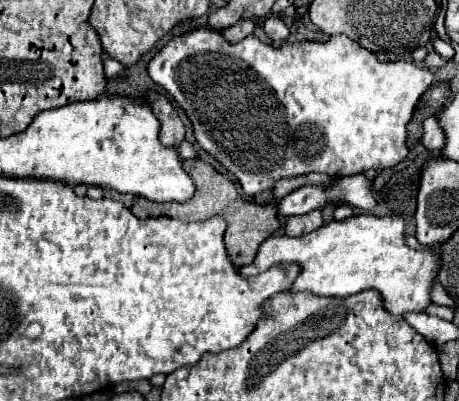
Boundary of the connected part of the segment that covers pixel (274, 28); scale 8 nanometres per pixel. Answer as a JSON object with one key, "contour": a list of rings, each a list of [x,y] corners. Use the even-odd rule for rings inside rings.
{"contour":[[[269,16],[269,18],[265,18],[263,28],[265,28],[267,36],[271,40],[275,40],[275,42],[285,42],[287,36],[289,36],[289,28],[285,26],[285,22],[283,22],[281,16]]]}

